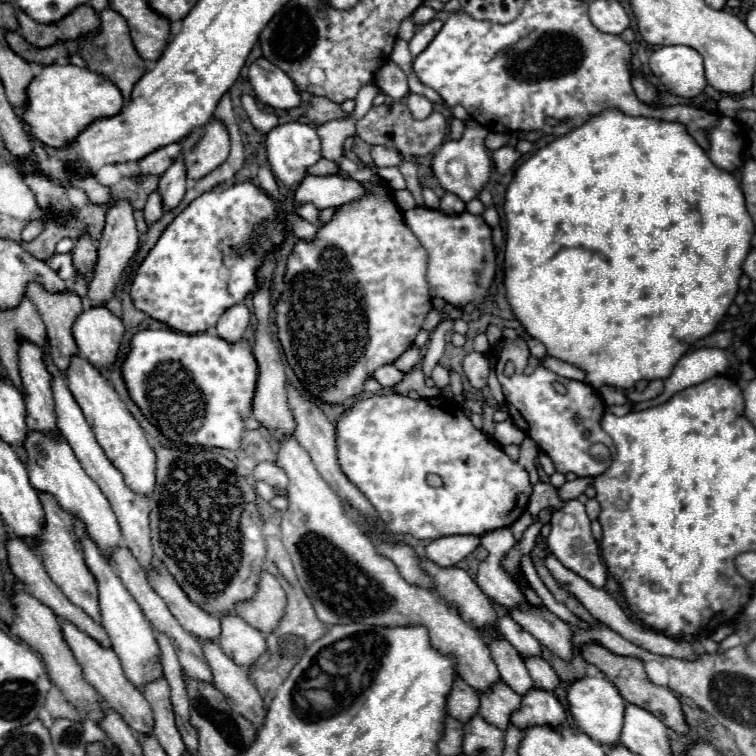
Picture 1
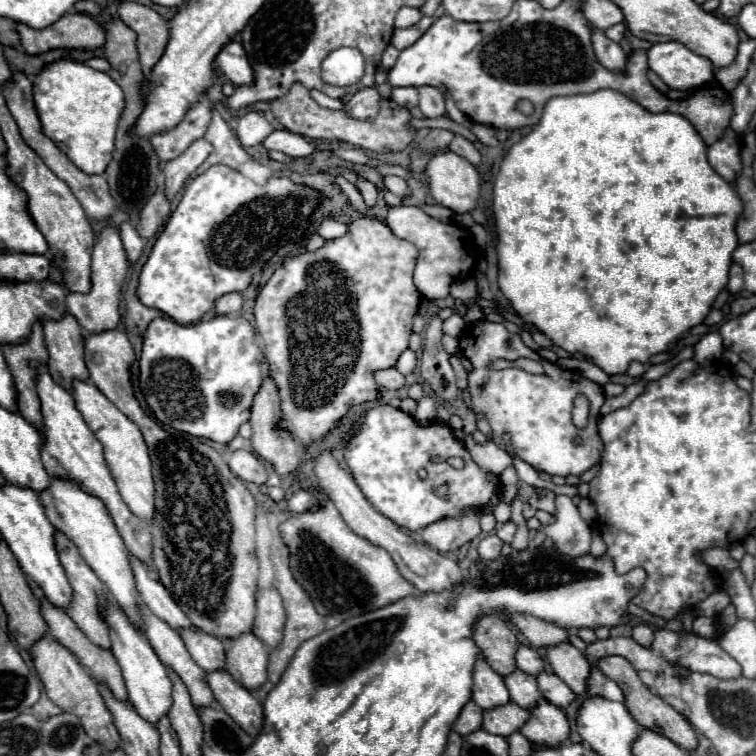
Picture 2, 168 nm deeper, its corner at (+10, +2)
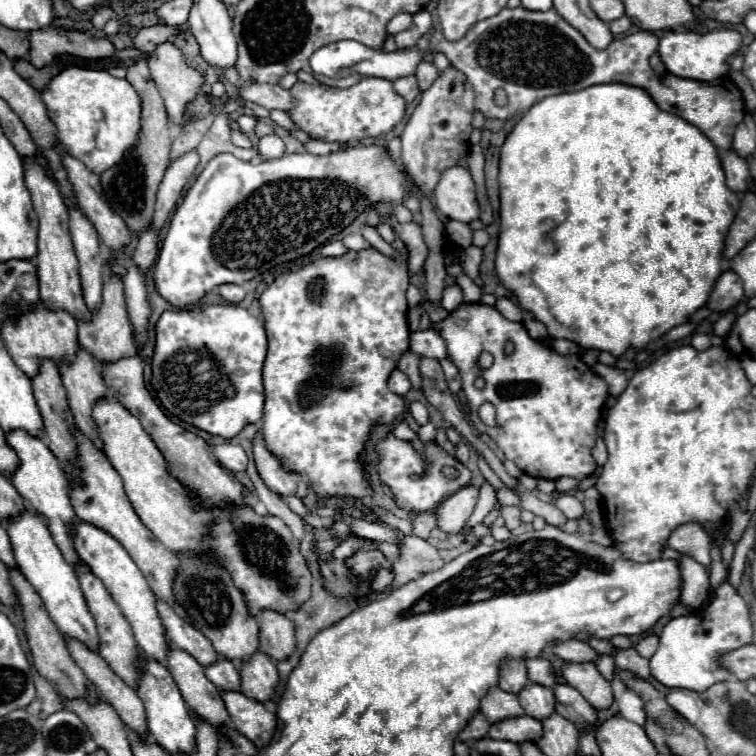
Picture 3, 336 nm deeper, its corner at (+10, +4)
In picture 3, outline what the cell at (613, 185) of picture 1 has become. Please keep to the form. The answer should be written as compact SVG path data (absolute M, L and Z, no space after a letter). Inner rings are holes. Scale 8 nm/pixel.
M596 84L582 92L548 96L534 104L508 134L500 148L500 236L496 252L496 274L504 288L514 292L520 308L534 314L538 322L548 328L552 338L566 338L582 348L610 352L622 356L630 348L646 348L650 342L660 340L674 326L686 324L690 316L702 308L722 274L724 238L728 234L726 224L732 224L740 200L738 194L726 186L716 146L690 122L662 112L648 92L642 88L630 88L626 84Z

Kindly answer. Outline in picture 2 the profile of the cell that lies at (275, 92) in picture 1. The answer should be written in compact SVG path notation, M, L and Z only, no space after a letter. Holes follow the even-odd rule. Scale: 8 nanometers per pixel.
M230 40L228 44L224 44L224 48L216 54L214 64L234 86L254 82L254 72L250 68L244 48L238 40Z

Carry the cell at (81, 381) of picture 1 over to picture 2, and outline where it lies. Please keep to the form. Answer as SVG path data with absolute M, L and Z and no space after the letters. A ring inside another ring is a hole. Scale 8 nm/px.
M76 380L74 382L74 400L76 400L76 408L80 410L84 422L88 424L88 428L96 434L96 438L104 446L104 458L106 458L106 464L110 466L110 472L116 480L122 500L128 504L128 508L138 518L142 518L144 522L150 522L150 518L154 518L154 478L152 478L150 454L148 454L146 442L142 438L142 432L92 382Z

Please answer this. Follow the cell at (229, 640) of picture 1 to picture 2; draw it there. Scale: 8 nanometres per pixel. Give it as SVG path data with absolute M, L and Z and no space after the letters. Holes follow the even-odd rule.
M242 634L226 644L226 672L246 690L258 690L266 682L268 650L254 634Z

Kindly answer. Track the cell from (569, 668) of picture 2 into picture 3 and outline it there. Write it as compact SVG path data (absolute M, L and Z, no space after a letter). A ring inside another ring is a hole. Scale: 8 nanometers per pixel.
M566 662L562 668L564 680L576 688L594 708L608 708L612 704L610 682L598 672L594 662Z

